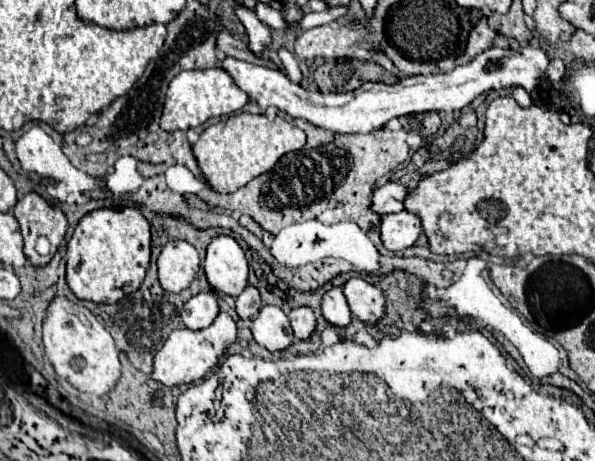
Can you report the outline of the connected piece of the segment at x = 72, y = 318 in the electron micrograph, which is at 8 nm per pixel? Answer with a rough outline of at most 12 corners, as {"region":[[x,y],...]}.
{"region":[[53,297],[45,355],[79,391],[105,395],[119,353],[95,315]]}

